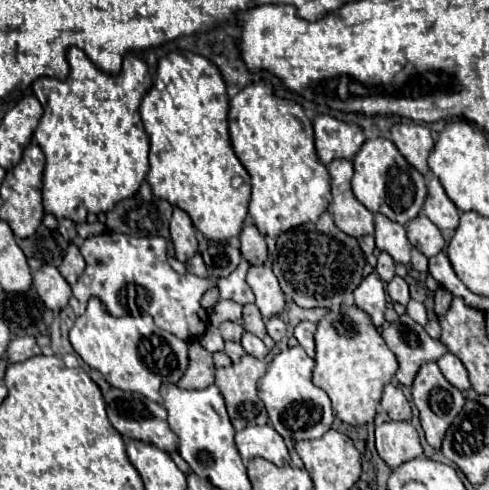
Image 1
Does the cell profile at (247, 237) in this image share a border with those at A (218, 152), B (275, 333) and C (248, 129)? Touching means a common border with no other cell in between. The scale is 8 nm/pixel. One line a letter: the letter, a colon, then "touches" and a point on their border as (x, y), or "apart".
A: touches (241, 230)
B: apart
C: touches (258, 229)

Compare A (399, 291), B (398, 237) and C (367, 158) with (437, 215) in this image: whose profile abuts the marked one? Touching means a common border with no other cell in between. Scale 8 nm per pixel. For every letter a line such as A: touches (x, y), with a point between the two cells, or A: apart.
A: apart
B: apart
C: touches (426, 195)

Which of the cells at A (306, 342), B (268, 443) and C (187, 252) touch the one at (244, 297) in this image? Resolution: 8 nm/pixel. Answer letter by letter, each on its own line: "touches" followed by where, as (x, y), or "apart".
A: apart
B: apart
C: apart

